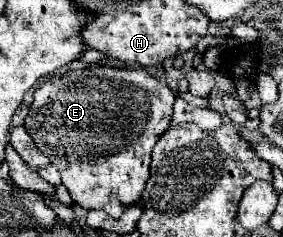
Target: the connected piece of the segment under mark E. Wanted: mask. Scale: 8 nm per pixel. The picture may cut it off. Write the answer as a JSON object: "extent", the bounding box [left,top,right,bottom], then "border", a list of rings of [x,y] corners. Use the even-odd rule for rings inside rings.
{"extent":[24,66,174,218],"border":[[[94,66],[72,70],[40,84],[34,92],[34,102],[30,104],[24,126],[38,150],[58,166],[62,184],[70,192],[74,204],[86,210],[104,210],[112,218],[120,218],[124,208],[138,202],[140,192],[144,190],[150,170],[150,154],[162,132],[170,126],[172,104],[174,94],[168,84],[158,82],[146,70]]]}

